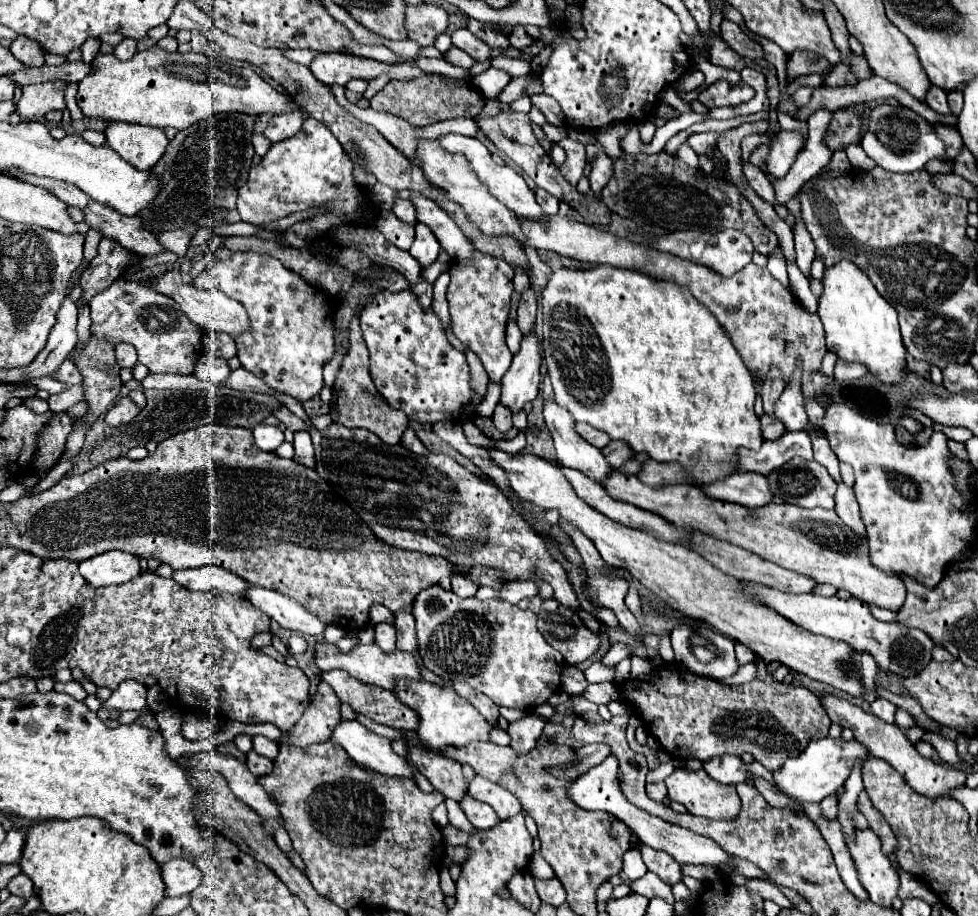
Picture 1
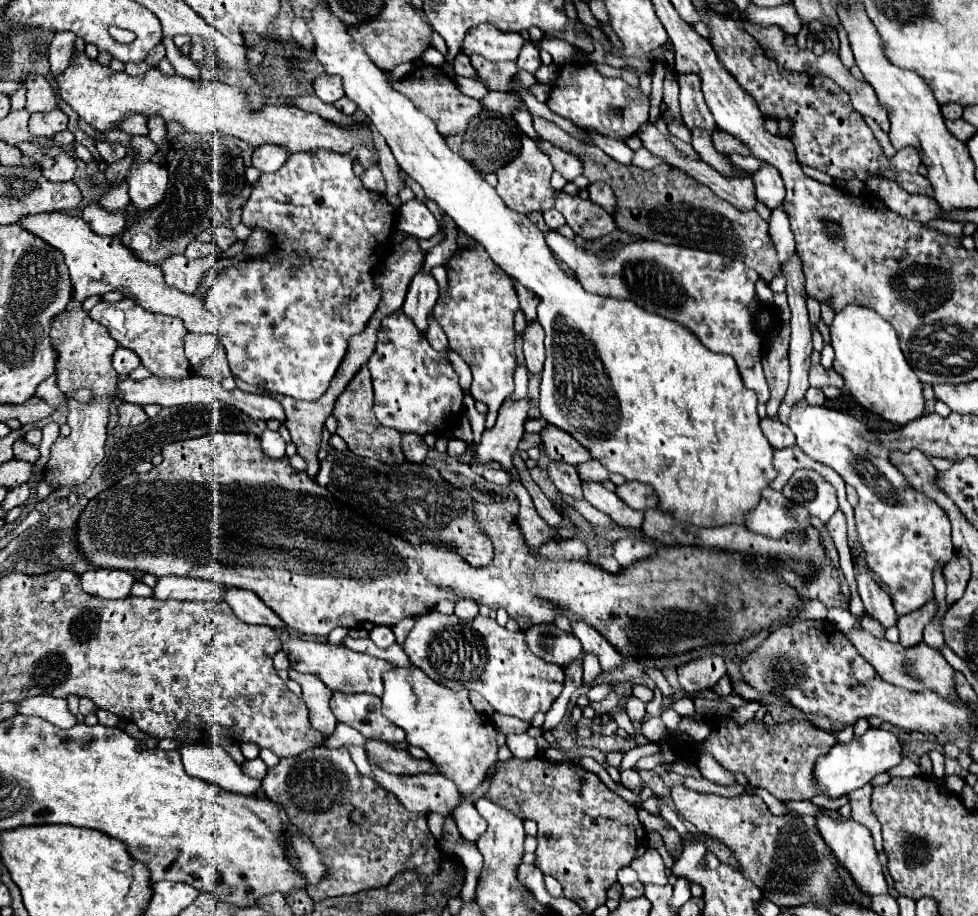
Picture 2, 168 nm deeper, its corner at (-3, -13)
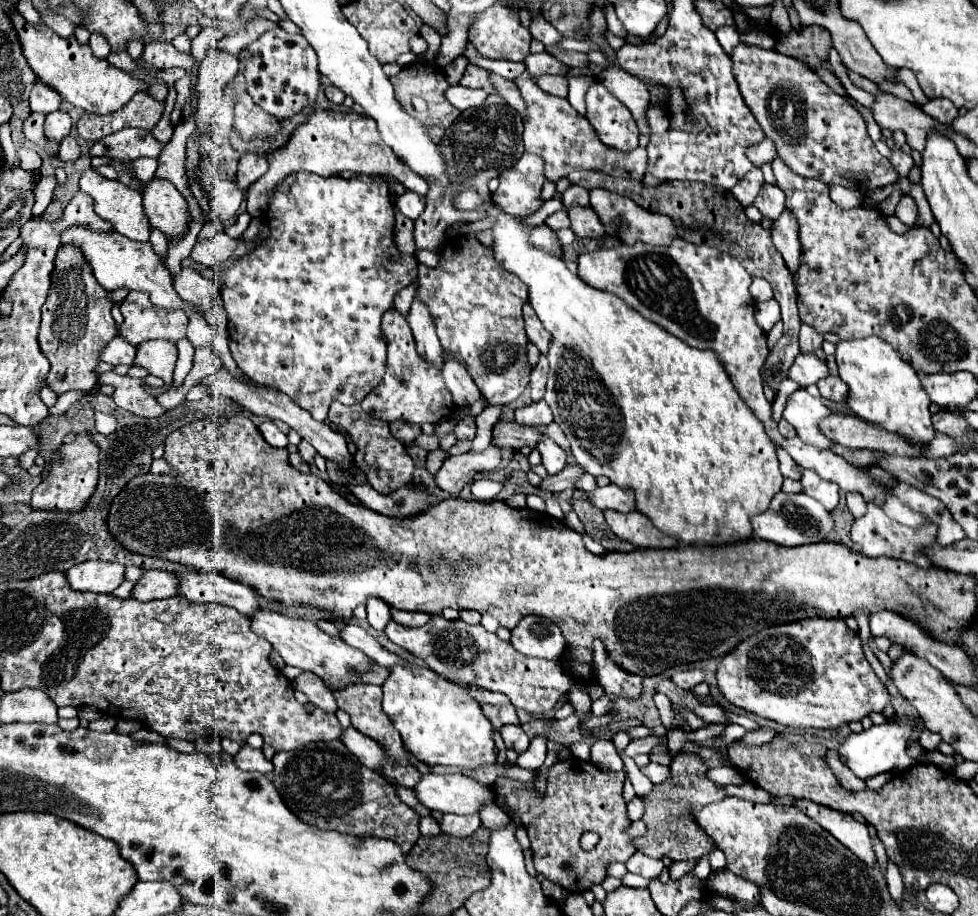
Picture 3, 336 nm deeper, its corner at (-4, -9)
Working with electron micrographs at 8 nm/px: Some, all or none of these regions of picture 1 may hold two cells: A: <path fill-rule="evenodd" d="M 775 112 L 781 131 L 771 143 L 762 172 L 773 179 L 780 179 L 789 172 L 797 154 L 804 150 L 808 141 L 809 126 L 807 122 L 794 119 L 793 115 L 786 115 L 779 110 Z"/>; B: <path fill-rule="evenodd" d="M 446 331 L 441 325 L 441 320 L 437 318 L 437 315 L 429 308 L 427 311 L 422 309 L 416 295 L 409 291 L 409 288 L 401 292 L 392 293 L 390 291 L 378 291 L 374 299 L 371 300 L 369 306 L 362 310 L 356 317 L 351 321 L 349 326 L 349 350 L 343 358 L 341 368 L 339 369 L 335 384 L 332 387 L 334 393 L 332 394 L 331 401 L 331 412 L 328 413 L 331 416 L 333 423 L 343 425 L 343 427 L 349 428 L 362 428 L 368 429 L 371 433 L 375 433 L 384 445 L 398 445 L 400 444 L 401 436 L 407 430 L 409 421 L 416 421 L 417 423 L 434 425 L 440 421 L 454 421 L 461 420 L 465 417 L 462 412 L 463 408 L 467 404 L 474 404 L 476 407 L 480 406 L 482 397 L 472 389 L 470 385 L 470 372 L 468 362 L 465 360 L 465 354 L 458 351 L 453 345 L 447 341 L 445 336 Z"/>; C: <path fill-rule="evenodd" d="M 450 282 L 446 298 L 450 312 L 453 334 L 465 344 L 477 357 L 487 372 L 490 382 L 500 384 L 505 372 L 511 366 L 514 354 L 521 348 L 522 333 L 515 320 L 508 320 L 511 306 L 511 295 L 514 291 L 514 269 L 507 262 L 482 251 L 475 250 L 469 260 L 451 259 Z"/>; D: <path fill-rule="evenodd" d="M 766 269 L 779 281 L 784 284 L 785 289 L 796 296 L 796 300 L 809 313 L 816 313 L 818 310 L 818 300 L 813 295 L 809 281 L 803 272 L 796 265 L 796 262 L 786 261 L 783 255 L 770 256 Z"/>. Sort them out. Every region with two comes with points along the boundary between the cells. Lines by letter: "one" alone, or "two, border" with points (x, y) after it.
A: two, border (781, 130), (795, 130), (802, 136), (803, 142), (799, 148), (800, 150)
B: two, border (359, 313), (357, 318), (369, 357), (372, 383), (389, 405), (409, 419)
C: two, border (508, 320), (505, 327), (505, 342), (513, 354)
D: two, border (787, 261), (785, 263), (785, 271), (791, 292)

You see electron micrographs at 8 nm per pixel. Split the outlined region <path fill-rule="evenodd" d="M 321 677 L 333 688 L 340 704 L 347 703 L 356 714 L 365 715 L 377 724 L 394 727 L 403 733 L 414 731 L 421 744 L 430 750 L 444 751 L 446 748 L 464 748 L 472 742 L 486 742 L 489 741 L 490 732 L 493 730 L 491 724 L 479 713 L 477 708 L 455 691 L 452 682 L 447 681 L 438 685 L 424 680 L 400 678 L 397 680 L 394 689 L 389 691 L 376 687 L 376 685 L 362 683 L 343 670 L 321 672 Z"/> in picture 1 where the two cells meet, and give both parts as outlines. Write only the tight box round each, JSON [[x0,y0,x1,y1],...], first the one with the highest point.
[[321,670,418,733],[392,678,493,750]]

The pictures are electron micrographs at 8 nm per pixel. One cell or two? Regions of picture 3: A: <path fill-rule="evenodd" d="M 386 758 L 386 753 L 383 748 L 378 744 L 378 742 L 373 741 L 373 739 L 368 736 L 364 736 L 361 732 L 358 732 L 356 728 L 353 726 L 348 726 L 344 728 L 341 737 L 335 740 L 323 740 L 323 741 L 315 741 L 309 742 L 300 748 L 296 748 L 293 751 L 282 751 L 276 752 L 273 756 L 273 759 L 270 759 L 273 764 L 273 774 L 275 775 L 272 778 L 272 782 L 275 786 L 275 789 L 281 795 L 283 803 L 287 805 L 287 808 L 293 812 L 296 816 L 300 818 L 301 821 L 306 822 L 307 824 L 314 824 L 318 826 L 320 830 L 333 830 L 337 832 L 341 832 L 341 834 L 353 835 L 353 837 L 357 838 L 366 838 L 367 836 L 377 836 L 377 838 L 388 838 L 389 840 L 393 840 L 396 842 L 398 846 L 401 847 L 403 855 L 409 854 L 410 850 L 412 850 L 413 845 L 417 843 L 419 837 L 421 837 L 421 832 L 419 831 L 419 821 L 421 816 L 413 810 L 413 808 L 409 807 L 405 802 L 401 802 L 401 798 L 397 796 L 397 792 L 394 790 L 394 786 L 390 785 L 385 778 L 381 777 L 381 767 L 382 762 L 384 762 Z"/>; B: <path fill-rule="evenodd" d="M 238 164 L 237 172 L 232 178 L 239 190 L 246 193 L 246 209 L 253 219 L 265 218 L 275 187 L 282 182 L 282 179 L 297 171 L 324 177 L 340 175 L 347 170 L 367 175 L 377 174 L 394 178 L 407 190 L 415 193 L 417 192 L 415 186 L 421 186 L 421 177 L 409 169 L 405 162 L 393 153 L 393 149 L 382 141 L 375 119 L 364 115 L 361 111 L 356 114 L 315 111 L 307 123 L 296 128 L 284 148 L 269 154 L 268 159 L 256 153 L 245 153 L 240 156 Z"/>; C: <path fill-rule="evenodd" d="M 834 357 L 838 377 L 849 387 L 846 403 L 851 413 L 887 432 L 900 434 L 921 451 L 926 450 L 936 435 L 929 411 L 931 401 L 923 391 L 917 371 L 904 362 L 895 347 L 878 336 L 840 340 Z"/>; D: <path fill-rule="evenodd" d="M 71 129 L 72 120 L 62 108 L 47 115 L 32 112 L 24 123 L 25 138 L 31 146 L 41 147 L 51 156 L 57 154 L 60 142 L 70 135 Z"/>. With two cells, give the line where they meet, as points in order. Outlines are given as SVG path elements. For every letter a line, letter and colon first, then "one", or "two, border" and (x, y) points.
A: two, border (337, 739), (363, 765), (379, 773)
B: two, border (268, 159), (266, 170), (245, 192)
C: one
D: two, border (46, 115), (43, 125), (44, 135), (57, 146)

